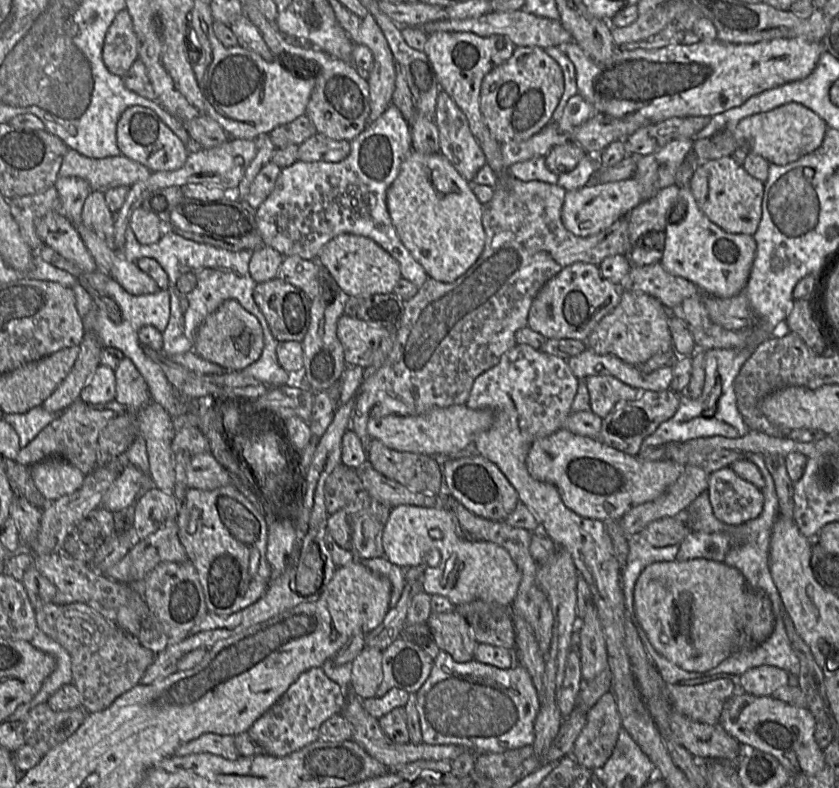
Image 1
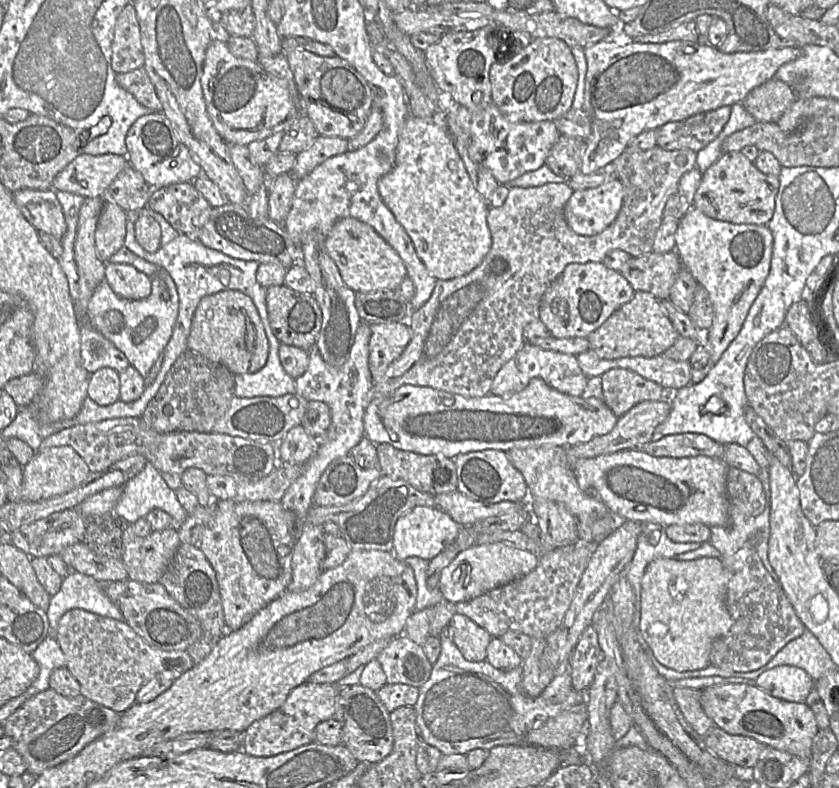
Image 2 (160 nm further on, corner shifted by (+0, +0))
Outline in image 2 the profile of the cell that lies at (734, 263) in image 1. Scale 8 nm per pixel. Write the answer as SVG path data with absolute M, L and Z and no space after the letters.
M694 206L678 220L675 251L683 267L706 289L712 303L713 322L707 331L701 331L701 337L704 337L714 364L740 332L748 311L764 284L770 269L772 247L773 236L767 225L733 224L713 219Z

